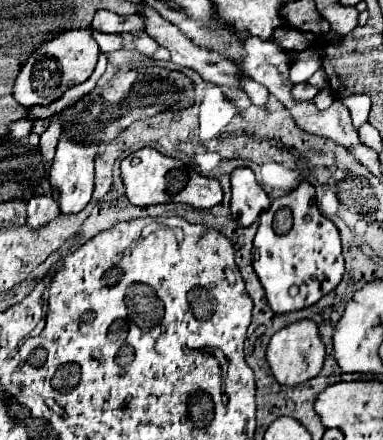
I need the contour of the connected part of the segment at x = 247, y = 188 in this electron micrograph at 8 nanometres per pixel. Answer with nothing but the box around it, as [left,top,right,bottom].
[231,168,271,226]

